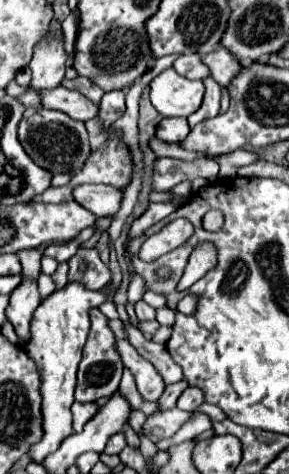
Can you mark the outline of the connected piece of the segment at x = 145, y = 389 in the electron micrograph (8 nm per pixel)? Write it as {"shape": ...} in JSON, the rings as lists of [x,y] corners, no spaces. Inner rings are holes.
{"shape":[[[126,339],[116,341],[116,351],[120,353],[124,367],[128,367],[130,373],[134,375],[136,387],[138,387],[142,399],[156,401],[160,397],[160,393],[164,391],[164,381],[152,367],[152,363],[148,363],[144,357],[140,357],[136,353],[136,349],[132,349],[132,345]]]}

